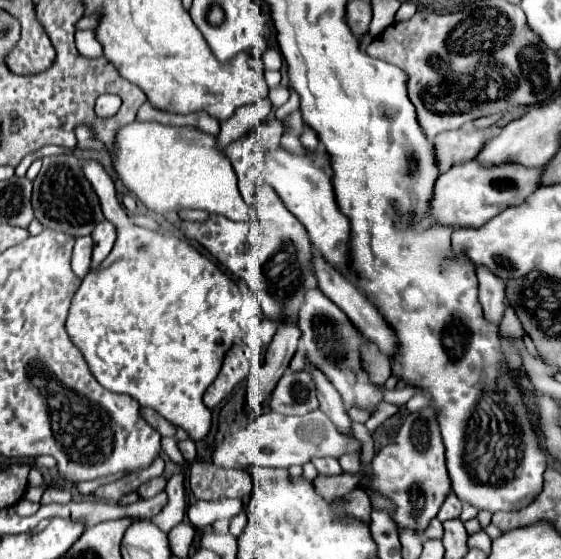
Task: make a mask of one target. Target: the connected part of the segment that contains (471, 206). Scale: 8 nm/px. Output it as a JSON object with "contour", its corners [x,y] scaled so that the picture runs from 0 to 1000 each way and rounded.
{"contour":[[[848,284],[806,295],[806,302],[788,309],[777,324],[774,356],[766,363],[766,392],[784,403],[859,406],[902,370],[927,367],[941,349],[948,349],[963,335],[966,306],[970,299],[934,299],[927,292],[866,295]]]}

